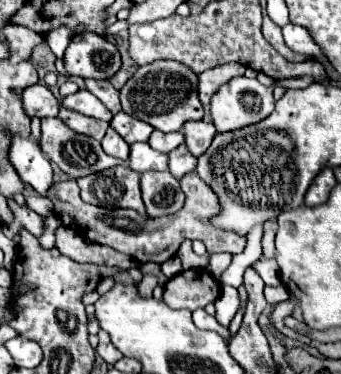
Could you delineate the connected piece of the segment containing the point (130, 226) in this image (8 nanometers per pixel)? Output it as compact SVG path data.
M194 172L186 174L180 180L180 184L182 184L182 190L186 194L184 206L176 214L160 216L154 220L144 220L134 210L100 208L94 204L86 204L80 198L76 180L66 180L66 182L54 184L54 188L50 188L48 198L54 202L54 214L60 218L60 222L66 228L74 230L78 236L82 236L88 242L98 242L98 244L110 246L118 252L132 256L138 262L160 262L162 264L178 252L178 246L186 238L188 240L202 240L206 244L208 254L214 254L214 252L240 254L246 246L246 238L242 238L234 232L218 230L218 228L210 226L210 222L208 222L208 218L218 212L218 198L214 196L214 192L206 184L202 184L202 180L198 180L198 176Z

